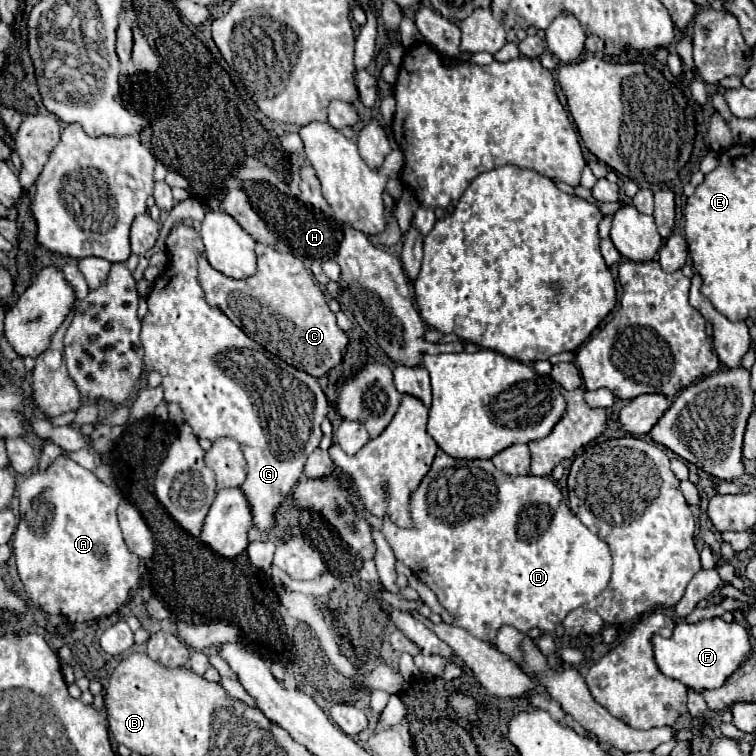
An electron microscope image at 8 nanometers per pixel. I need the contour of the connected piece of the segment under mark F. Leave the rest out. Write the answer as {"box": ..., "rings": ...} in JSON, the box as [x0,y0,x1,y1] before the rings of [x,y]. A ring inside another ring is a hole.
{"box":[654,618,750,690],"rings":[[[722,618],[700,620],[696,624],[680,622],[670,638],[654,636],[654,656],[662,674],[680,680],[688,688],[708,690],[720,688],[726,678],[746,660],[750,654],[750,632],[740,622],[724,622]]]}

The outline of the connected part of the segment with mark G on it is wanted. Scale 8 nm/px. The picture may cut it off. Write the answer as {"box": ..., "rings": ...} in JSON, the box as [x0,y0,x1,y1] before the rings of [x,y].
{"box":[140,228,328,532],"rings":[[[172,228],[166,246],[172,260],[168,270],[154,282],[154,288],[146,298],[148,314],[142,318],[140,340],[146,352],[144,364],[150,370],[158,370],[162,374],[164,400],[176,402],[184,410],[184,418],[198,438],[208,438],[214,442],[218,438],[230,436],[240,442],[248,462],[248,478],[240,486],[240,490],[248,498],[252,524],[260,532],[272,532],[276,522],[276,510],[292,494],[294,484],[304,474],[308,456],[314,448],[318,448],[322,440],[320,424],[328,412],[328,400],[320,388],[318,378],[310,376],[308,372],[296,370],[282,358],[270,354],[260,344],[250,340],[218,308],[206,304],[196,272],[196,258],[204,252],[204,246],[194,228]]]}

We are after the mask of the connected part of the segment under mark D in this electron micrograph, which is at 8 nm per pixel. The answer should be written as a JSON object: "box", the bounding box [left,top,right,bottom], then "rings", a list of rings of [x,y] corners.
{"box":[382,450,612,640],"rings":[[[438,450],[430,472],[424,476],[410,502],[414,528],[404,530],[384,518],[382,534],[402,560],[454,616],[454,626],[492,640],[500,626],[510,624],[520,632],[540,628],[552,632],[568,612],[590,602],[608,588],[612,576],[612,554],[576,514],[566,506],[560,488],[546,476],[508,476],[490,460],[458,460]]]}

